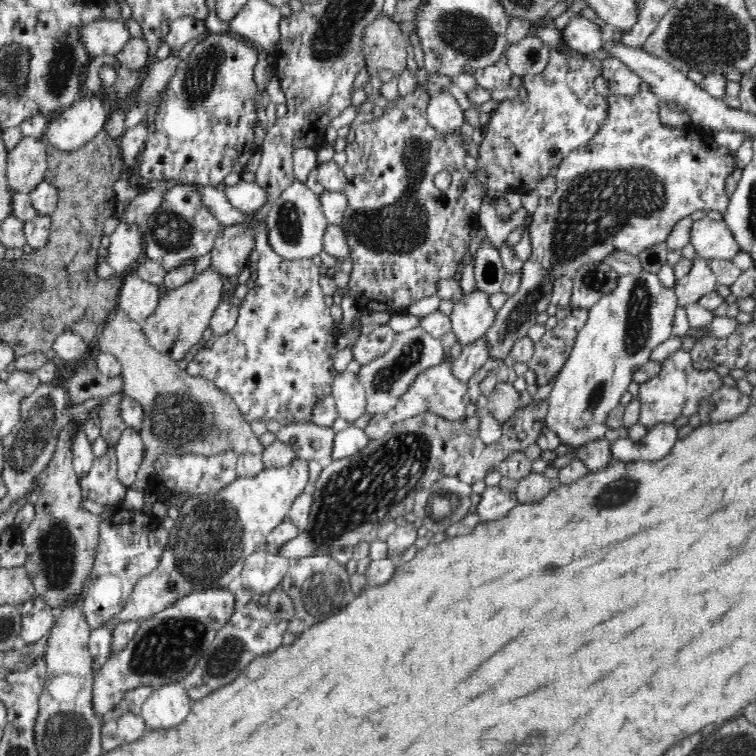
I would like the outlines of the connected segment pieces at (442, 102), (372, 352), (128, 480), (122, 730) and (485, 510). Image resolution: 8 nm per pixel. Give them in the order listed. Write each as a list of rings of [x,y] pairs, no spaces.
[[[449,92],[436,93],[426,105],[427,123],[442,135],[459,134],[464,124],[464,111]]]
[[[389,325],[363,330],[351,344],[353,359],[362,366],[384,356],[390,350],[396,334]]]
[[[125,428],[115,447],[117,455],[117,477],[128,490],[136,482],[138,470],[144,462],[144,443],[140,434]]]
[[[123,713],[120,718],[104,723],[102,728],[102,748],[109,751],[118,748],[121,744],[128,744],[142,738],[149,730],[143,716]]]
[[[498,486],[486,487],[481,497],[476,512],[479,522],[502,518],[519,504],[514,492]]]

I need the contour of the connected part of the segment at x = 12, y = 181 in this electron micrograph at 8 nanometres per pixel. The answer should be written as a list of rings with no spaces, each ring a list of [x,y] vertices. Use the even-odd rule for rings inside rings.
[[[23,136],[14,148],[7,149],[7,177],[11,190],[32,192],[45,180],[47,157],[44,136]]]

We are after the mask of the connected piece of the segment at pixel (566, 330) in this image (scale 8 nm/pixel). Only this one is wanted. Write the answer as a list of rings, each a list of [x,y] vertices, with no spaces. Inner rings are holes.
[[[573,308],[570,315],[557,320],[556,326],[535,341],[535,351],[526,362],[536,374],[536,385],[546,384],[560,372],[575,345],[577,334],[587,319],[588,310]]]

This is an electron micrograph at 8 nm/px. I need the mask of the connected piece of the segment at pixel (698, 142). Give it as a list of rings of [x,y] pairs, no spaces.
[[[643,82],[641,88],[642,91],[638,95],[632,97],[625,95],[607,96],[609,110],[606,120],[604,120],[603,127],[600,128],[600,132],[596,134],[595,139],[591,140],[590,143],[585,144],[583,147],[576,148],[575,151],[570,152],[568,156],[560,160],[555,176],[557,189],[548,199],[541,197],[537,209],[532,213],[532,222],[528,229],[532,241],[532,253],[528,260],[523,262],[523,267],[520,270],[521,283],[519,284],[518,292],[510,296],[500,307],[500,310],[496,311],[495,321],[483,337],[485,340],[487,358],[492,358],[496,364],[503,364],[504,360],[508,358],[516,340],[520,340],[522,337],[527,336],[528,329],[536,322],[538,314],[544,312],[546,308],[548,308],[548,305],[551,303],[553,280],[558,275],[566,273],[566,275],[573,276],[579,266],[590,261],[602,261],[614,250],[623,251],[636,256],[639,252],[642,252],[646,248],[650,248],[650,246],[654,246],[654,244],[665,242],[674,224],[683,216],[688,216],[696,210],[717,210],[721,214],[724,214],[727,209],[729,199],[725,192],[725,184],[726,180],[728,180],[728,176],[737,168],[736,155],[734,152],[730,151],[729,148],[722,147],[721,144],[713,142],[705,132],[696,131],[694,133],[688,133],[687,131],[684,132],[684,130],[678,130],[678,128],[671,128],[670,126],[662,124],[658,114],[658,103],[660,99],[651,92],[648,84]]]

